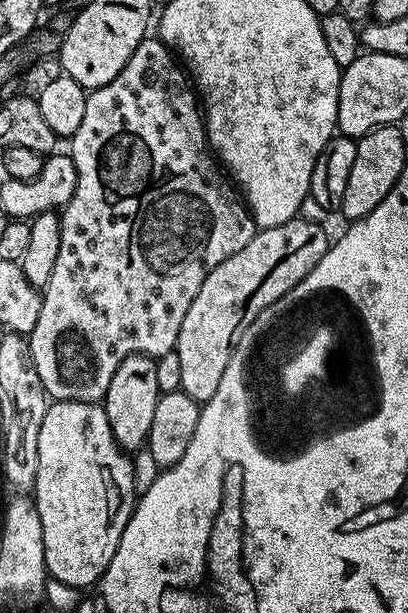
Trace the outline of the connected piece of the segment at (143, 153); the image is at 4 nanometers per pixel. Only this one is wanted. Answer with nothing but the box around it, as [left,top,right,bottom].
[29,36,257,403]

